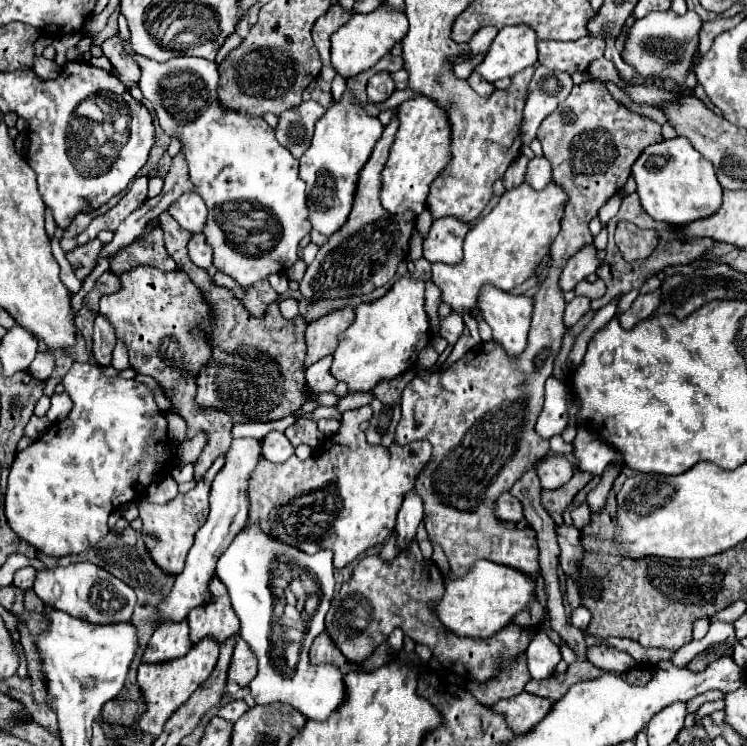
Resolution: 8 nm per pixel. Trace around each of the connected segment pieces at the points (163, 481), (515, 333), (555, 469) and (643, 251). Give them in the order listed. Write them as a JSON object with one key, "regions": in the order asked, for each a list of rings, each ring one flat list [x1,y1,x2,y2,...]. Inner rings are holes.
{"regions":[[[166,474,166,476,158,478,158,482,154,482,154,486,150,486,150,490,146,490,144,500,152,502,152,504,166,504,168,500,172,500,176,496,176,492,178,492,176,482,172,478,168,478,168,474]],[[486,284,482,286,476,308,482,314,484,322,492,328,494,340,500,342,510,356,516,356,526,348,532,318,530,298,522,294,510,294]],[[546,456,536,464,540,486,544,490,554,490,558,486,564,486,572,474,574,466,564,456]],[[618,222,616,246,628,262,644,260,658,246,658,232,656,230,640,230,638,226,634,226,630,222]]]}

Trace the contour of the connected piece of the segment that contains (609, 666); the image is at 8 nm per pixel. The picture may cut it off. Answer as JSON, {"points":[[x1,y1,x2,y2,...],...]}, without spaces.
{"points":[[604,644,586,648,586,660,604,672,616,672,616,674,624,674,626,670,636,666,636,662,634,662,634,658,630,658,630,654,604,646]]}

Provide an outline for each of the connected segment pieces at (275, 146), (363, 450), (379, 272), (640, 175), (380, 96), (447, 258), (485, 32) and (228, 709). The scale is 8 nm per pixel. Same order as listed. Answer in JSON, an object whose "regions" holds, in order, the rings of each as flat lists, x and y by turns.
{"regions":[[[130,44,124,46,134,54,136,64,142,70,138,88,144,98,150,100,154,116,160,128,182,144,182,154,188,162,190,180,196,186,196,194,202,196,208,208,208,222,204,226,206,242,214,250,214,266,228,274,242,290,254,286,254,282,266,280,270,274,284,274,298,260,298,244,310,234,312,226,308,220,306,206,306,184,298,178,298,160,276,142,274,130,264,122,264,118,252,118,250,114,238,114,230,110,220,110,218,102,218,66,216,62,204,58,178,56,166,62,148,60,138,56]],[[370,405,346,410,342,414,340,430,322,444,322,450,316,456,308,460,298,460,296,456,290,456,282,464,272,464,260,458,248,482,250,514,246,526,258,524,264,534,270,534,272,538,288,546,304,550,306,554,316,554,322,548,332,550,336,568,348,566,364,550,382,544,386,536,392,534,404,494,414,488,416,476,426,466,432,446,426,440,412,442,408,446,392,444,390,448,370,446,364,432,360,430,360,424,370,421,372,417,373,410]],[[392,116,392,122,384,128,382,138,376,142,362,174,358,174,358,190,354,192,354,206,346,224,334,232,326,244,320,246,314,262,306,268,306,274,300,282,300,292,306,300,334,300,370,294,374,288,384,286,394,274,402,260,408,258,408,242,414,230,416,216,406,212,392,216,380,202,380,172,388,160,388,150,398,130,398,120]],[[672,138,648,146,634,162,632,176,642,208,656,222,684,226,712,216,722,204,722,186,716,180,714,166,702,158,686,138]],[[384,70,384,72,374,74,374,76,368,80,366,92,368,92,368,100,370,100,370,102,374,102,374,104,384,102,384,100,394,92,394,80,392,80,390,72]],[[446,216,432,222,430,234,424,240,424,258,428,262,456,264,462,260,462,242,468,232,468,224]],[[488,26,488,28,482,28,480,32,476,32,476,34,474,34,474,40,468,42,472,54,470,54,470,56,462,56,462,60,458,60,458,62,464,62,464,60,472,58,472,56,478,54,478,52,486,52,486,50,490,48,490,42,494,40,496,34,498,34,498,30,494,30,494,28,490,28,490,26]],[[232,700,232,702,228,702,226,706,222,706,222,708,216,712,216,716,224,718,226,722,236,722,246,710,248,710,248,706,246,706,244,700]]]}

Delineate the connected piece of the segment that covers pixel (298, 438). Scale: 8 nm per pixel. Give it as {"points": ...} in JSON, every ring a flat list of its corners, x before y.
{"points":[[300,418,296,420,290,428,286,428,284,432,288,436,288,440,292,442,292,446,298,446,298,444,306,444,310,448,316,448,324,442,324,436,320,434,320,430,316,428,316,422,314,420,308,420,308,418]]}

